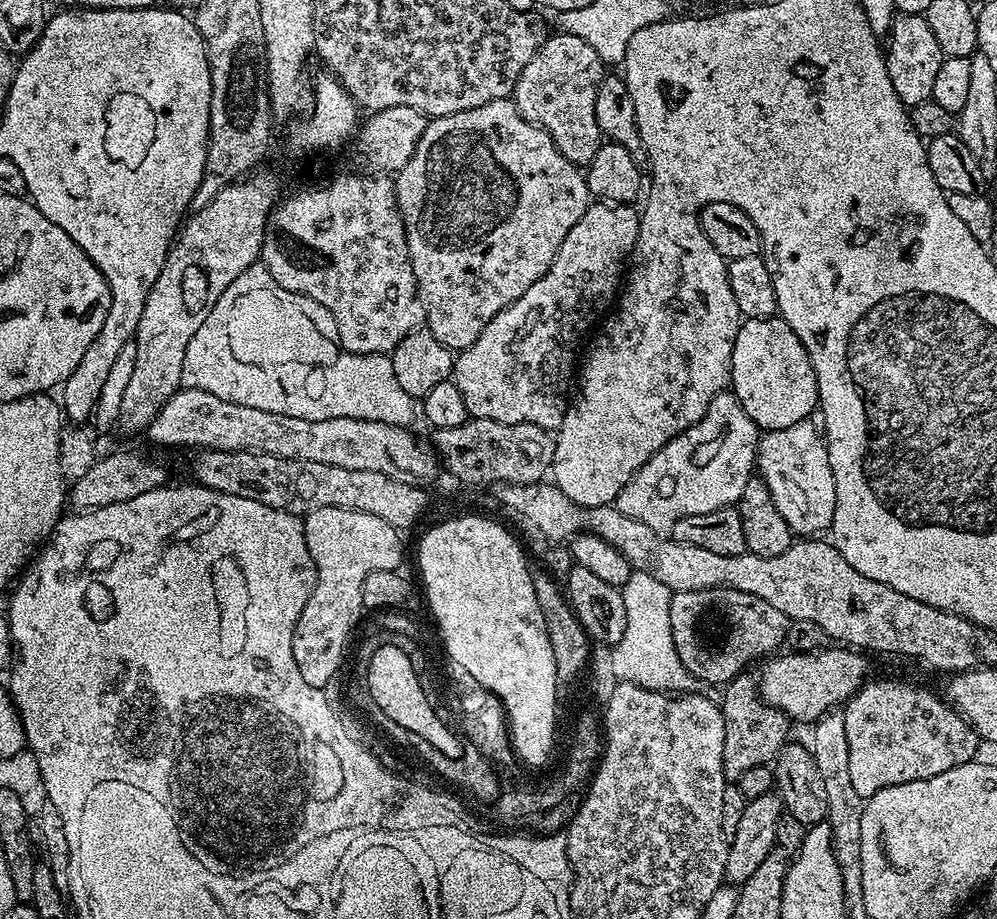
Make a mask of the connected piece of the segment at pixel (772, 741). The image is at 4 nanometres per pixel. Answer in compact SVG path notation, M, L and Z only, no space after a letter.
M743 672L735 677L720 697L720 713L723 714L725 737L722 744L722 764L725 779L730 782L739 778L753 766L771 763L787 743L790 720L783 712L760 699L755 677Z

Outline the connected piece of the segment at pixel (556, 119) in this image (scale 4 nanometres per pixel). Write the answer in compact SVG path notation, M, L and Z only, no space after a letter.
M564 32L555 35L549 35L534 58L526 62L526 70L516 83L514 103L522 118L550 134L554 146L567 160L586 166L602 143L598 118L594 118L594 98L606 75L606 65L582 38Z

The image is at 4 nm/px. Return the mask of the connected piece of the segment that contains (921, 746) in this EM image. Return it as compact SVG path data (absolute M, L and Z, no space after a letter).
M869 679L863 684L854 695L852 695L847 704L843 705L844 721L846 722L846 742L850 746L850 779L854 785L854 791L865 798L878 794L886 786L898 786L906 782L918 782L926 778L934 778L934 774L946 774L946 770L954 770L954 766L971 764L977 759L976 744L978 737L975 730L956 713L947 699L935 696L928 688L919 688L916 684L907 684L904 680L875 680Z

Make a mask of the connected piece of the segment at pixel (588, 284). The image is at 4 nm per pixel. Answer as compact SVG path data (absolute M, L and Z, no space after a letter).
M628 202L589 203L586 214L574 222L574 230L570 230L562 246L558 246L558 254L550 270L546 270L546 274L542 274L542 278L538 278L538 282L534 282L534 286L530 286L518 302L499 312L488 323L486 330L478 334L475 342L455 357L454 379L458 390L462 390L469 417L507 424L533 424L549 430L560 429L570 403L568 383L574 380L576 343L587 334L588 327L596 319L599 321L609 311L608 303L617 299L622 284L622 269L636 246L640 212L632 207Z

